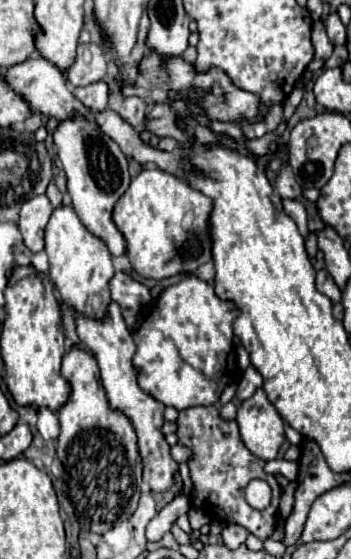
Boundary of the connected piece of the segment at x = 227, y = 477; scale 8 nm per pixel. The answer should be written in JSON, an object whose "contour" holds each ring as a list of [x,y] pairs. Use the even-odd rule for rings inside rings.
{"contour":[[[194,406],[180,412],[176,434],[180,438],[180,444],[192,450],[192,460],[188,462],[188,466],[194,482],[194,494],[198,494],[192,496],[192,506],[198,510],[206,510],[220,522],[234,522],[244,526],[260,540],[270,538],[280,504],[280,486],[272,474],[264,472],[264,460],[246,450],[236,422],[220,418],[216,406]],[[254,478],[262,478],[272,486],[272,504],[266,510],[254,510],[244,498],[244,488]]]}

